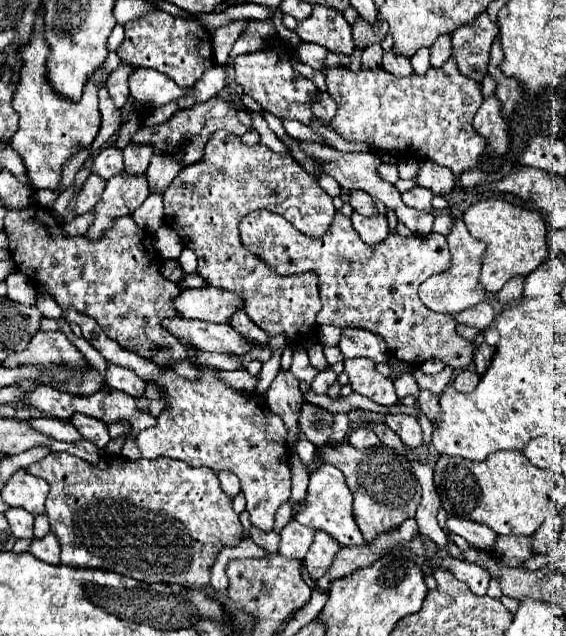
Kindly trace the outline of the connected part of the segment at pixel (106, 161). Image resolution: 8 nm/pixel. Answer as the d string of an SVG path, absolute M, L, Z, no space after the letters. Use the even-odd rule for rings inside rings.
M106 146L100 150L100 154L94 156L92 172L102 178L112 178L114 174L120 174L124 170L124 158L122 150L118 146Z

